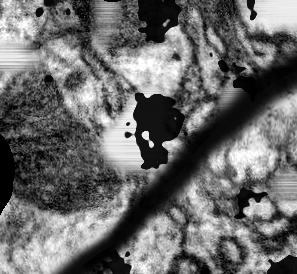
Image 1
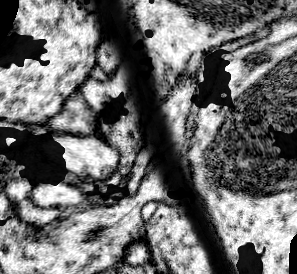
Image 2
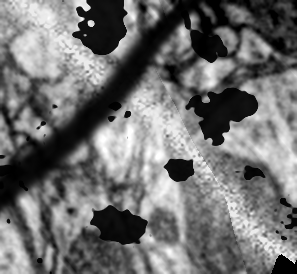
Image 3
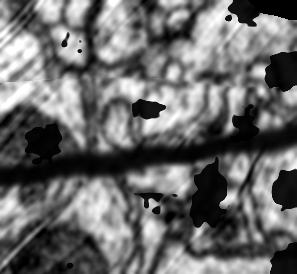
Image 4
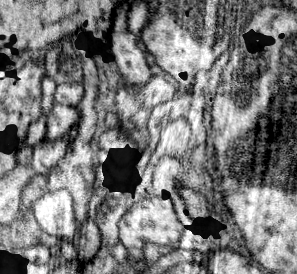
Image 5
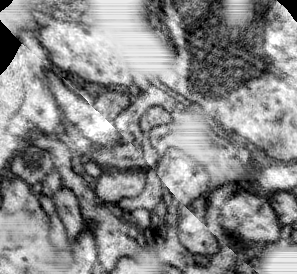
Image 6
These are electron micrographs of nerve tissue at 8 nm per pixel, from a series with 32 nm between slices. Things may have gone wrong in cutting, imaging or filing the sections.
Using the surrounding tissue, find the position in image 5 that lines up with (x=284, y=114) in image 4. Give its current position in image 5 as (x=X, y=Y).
(x=45, y=233)

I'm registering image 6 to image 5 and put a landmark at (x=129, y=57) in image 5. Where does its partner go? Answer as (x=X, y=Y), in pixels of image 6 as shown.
(x=87, y=113)

